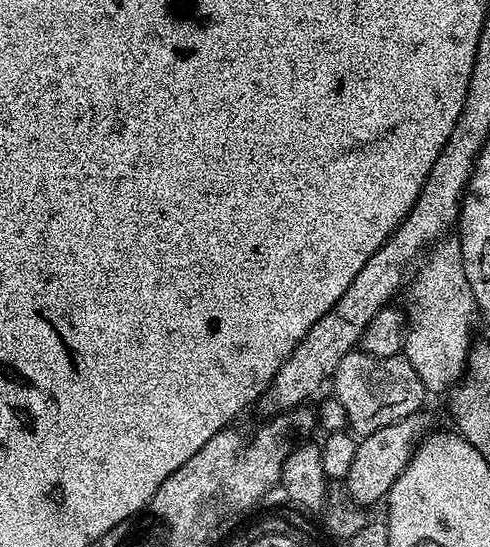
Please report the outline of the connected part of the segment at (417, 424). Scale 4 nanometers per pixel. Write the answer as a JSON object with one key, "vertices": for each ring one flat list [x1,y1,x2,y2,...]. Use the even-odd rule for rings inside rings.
{"vertices":[[422,414,406,416,400,422,396,422,387,428,381,428,375,432,365,433,358,440,356,458,352,458,352,470,348,470,344,481,344,487,350,491,350,496,355,505,367,506,381,501,390,492,392,482,406,468,412,455,412,443,410,440,419,439,418,431,426,424]]}

